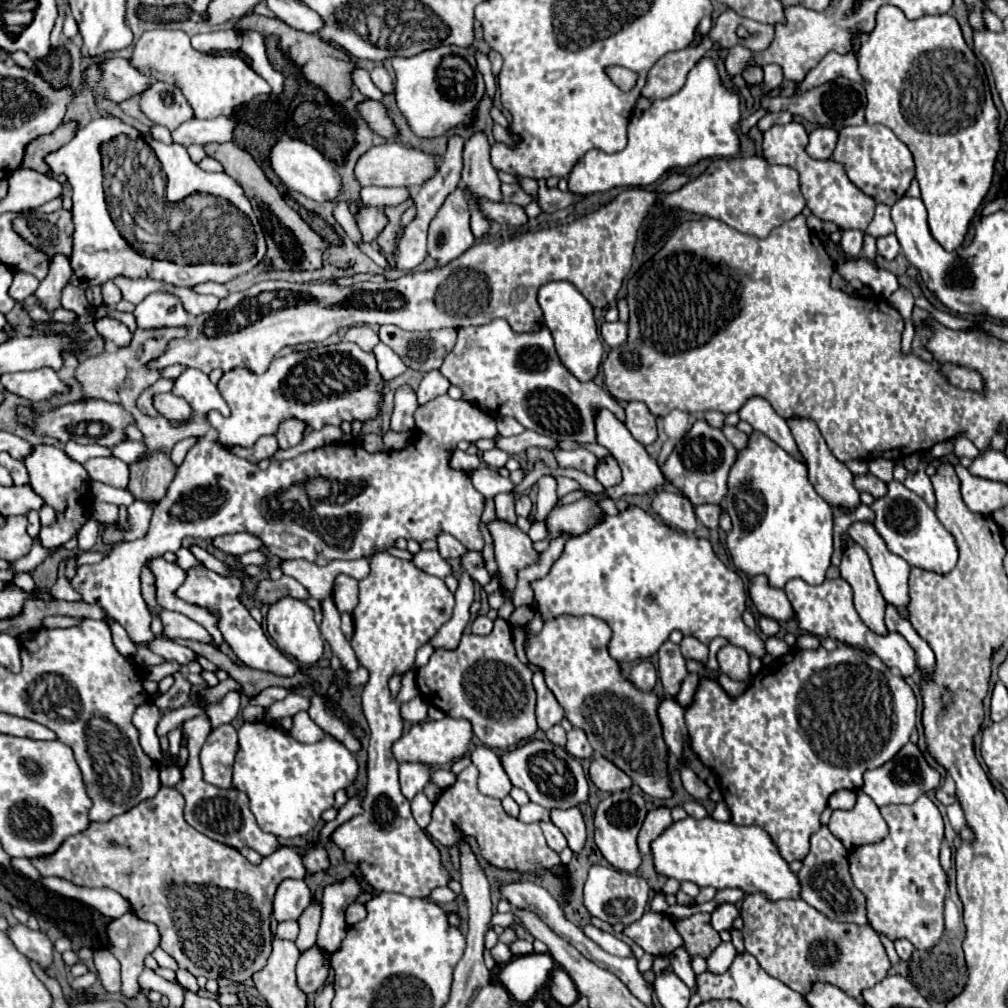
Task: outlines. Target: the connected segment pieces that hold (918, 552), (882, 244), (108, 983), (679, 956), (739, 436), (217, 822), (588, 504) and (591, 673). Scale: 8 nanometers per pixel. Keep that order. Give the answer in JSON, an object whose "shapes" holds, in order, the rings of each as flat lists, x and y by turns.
{"shapes":[[[890,481,888,493,884,497,874,499,870,509,876,515,874,527,884,539,884,543,888,545,888,549,892,549,892,553,904,557,904,561,908,561,912,567,920,567,936,573,948,573,950,569,954,569,958,561,956,541,952,533,948,533,948,529,940,525,938,517,934,515,934,509,922,497,906,489,902,483]],[[890,233,888,237,880,237,878,239,878,253,884,257,884,259,894,259,898,253,900,253,900,243,896,241,896,235]],[[107,949,96,951,93,961,104,989,110,993,119,992,121,988,119,961]],[[684,945,680,949,674,949,674,953,670,955,670,967,684,981,684,985,688,985,688,989,694,989,696,975,692,969,692,959,688,957,688,951,684,949]],[[724,425,724,429,722,429,722,433,726,435,726,439,736,447,736,449,742,449,744,445,746,445,746,433,742,433,742,431,738,431,736,427,728,427,728,425]],[[202,715,202,727,194,725,194,741,188,741,190,747,190,755,186,765,182,767,182,781,176,785,176,789,184,795,186,799,186,807,184,807,184,819,200,833,204,833,206,837,230,845,234,849,242,849,242,847,252,847,254,851,258,851,260,855,270,855,272,851,276,851,278,839,272,833,264,833,260,829,260,825,256,825,256,819,252,817,252,811,248,809,248,797,244,793,240,793,238,789,218,789,210,783,206,783,202,779,202,767,200,767,200,743,204,743,206,735,210,733,212,725,208,715]],[[580,499,572,505,554,507,546,519,550,529,550,537,546,539,546,543,560,531,564,535,586,533,600,515,602,515,602,509,598,507,598,499]],[[562,615,546,621,540,635,526,635,528,661,544,669,548,689,564,709,564,717,584,729,592,749,620,767,638,787,658,799,672,797,666,779,666,743,662,739,656,707,658,695,632,687,608,655,610,627,596,617]]]}

